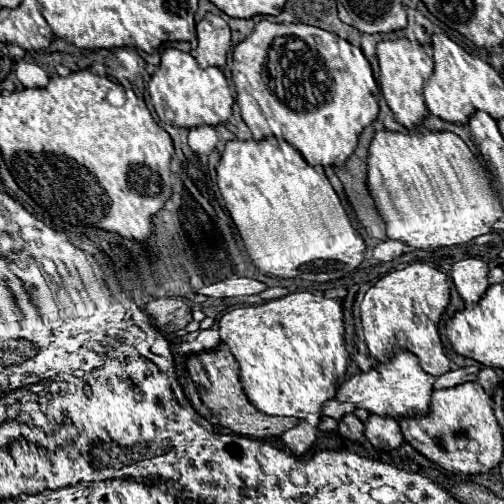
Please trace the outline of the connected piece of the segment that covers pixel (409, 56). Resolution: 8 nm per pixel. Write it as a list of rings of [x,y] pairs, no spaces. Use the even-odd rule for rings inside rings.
[[[408,38],[380,42],[376,54],[380,68],[379,86],[386,98],[386,104],[394,112],[396,122],[400,122],[406,128],[420,126],[422,120],[428,116],[428,108],[422,96],[422,86],[434,72],[432,58],[424,52],[424,48],[416,40],[408,40]]]

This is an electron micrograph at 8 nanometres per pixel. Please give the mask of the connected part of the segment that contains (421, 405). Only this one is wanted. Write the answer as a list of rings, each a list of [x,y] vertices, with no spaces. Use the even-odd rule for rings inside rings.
[[[396,352],[396,356],[384,364],[374,366],[368,372],[358,372],[354,374],[350,380],[346,380],[338,394],[336,400],[340,402],[352,402],[358,408],[364,408],[372,414],[380,414],[380,416],[390,416],[394,420],[406,418],[406,416],[422,416],[428,412],[430,408],[430,394],[432,394],[432,386],[434,386],[434,376],[426,374],[416,356],[412,352]]]

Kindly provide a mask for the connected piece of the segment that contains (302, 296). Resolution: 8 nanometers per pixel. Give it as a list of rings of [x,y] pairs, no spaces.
[[[292,292],[284,298],[264,302],[260,306],[242,306],[226,312],[220,322],[220,338],[228,344],[234,358],[240,364],[240,378],[244,392],[252,406],[264,414],[294,416],[300,414],[320,414],[320,408],[326,400],[334,398],[336,384],[344,378],[350,356],[344,344],[344,324],[342,324],[342,306],[338,300],[318,298],[310,292]]]

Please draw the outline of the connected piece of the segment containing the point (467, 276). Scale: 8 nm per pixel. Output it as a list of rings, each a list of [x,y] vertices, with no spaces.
[[[464,258],[452,266],[452,280],[466,308],[472,308],[488,288],[488,264],[480,258]]]

